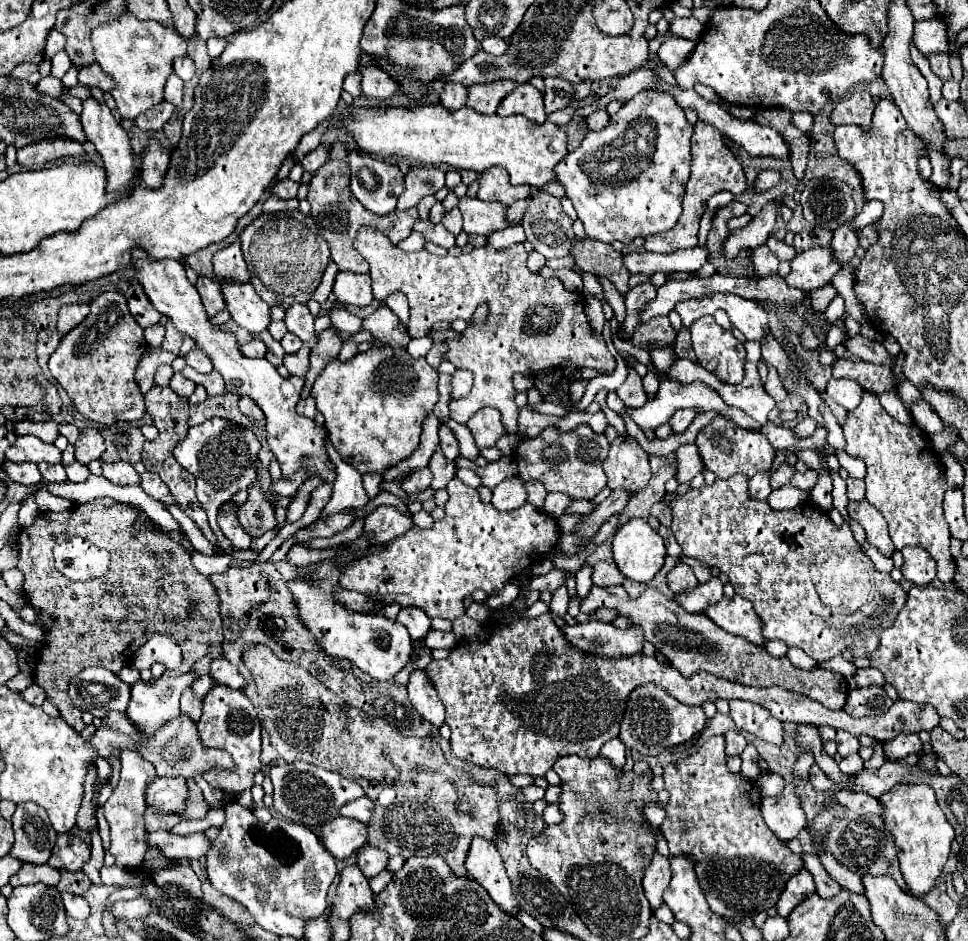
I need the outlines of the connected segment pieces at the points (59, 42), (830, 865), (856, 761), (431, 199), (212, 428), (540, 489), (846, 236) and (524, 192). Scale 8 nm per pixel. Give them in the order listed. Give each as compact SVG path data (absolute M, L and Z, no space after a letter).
M52 28L50 34L48 34L48 38L46 38L46 56L52 58L56 52L64 50L64 44L66 44L66 38Z
M826 848L820 850L820 852L822 852L822 854L818 854L818 858L820 858L824 870L826 870L842 888L850 888L852 892L864 894L864 890L862 890L862 886L860 886L860 876L854 876L846 866L842 866L842 864L832 856L832 852L826 852Z
M854 753L852 756L844 758L838 766L840 766L840 770L842 770L844 774L856 774L856 772L862 770L862 764L864 764L864 762L862 762L859 753Z
M434 195L426 196L419 201L416 207L422 220L426 221L429 219L430 209L436 202L437 200Z
M212 418L200 426L192 426L188 430L188 436L180 446L176 446L176 460L196 478L196 496L202 504L202 508L208 514L208 522L212 532L216 534L220 546L226 554L234 552L231 542L220 532L220 526L216 522L218 508L228 502L236 492L250 488L256 482L256 466L258 466L258 452L262 444L256 438L256 434L248 428L238 426L236 422L224 420L224 418Z
M532 480L532 482L524 484L524 488L526 488L526 492L528 492L528 500L534 502L534 504L542 510L544 498L546 498L546 494L548 494L546 488L544 488L544 484L540 484L540 480Z
M852 220L842 224L836 232L834 232L834 238L832 238L832 250L834 250L834 256L838 256L838 260L842 264L846 264L856 248L858 248L858 230L852 226Z
M492 166L486 172L480 174L480 190L478 198L484 202L502 202L502 204L514 204L516 200L528 198L532 188L528 184L512 186L508 180L508 172L502 166Z

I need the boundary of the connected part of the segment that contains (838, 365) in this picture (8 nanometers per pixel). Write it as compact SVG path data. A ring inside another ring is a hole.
M836 358L836 362L832 364L832 376L856 380L864 390L874 392L876 396L884 392L894 392L900 398L890 366L878 366L878 364L870 364L864 360L854 362L846 358Z

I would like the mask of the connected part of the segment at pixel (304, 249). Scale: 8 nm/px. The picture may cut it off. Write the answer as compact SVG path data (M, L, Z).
M292 210L292 212L280 212L280 214L260 214L250 226L244 228L244 232L240 234L240 242L242 242L242 252L246 258L246 264L250 268L250 284L254 286L254 290L260 294L260 298L268 304L268 306L292 306L292 304L306 304L314 290L320 284L320 278L330 262L330 250L328 244L324 242L324 238L320 236L316 222L312 216L304 216L300 210Z

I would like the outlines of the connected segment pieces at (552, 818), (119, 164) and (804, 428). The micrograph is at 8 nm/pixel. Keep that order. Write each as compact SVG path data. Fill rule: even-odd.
M548 804L546 810L544 810L544 814L542 814L542 818L544 818L546 824L558 824L564 816L562 816L562 812L558 810L556 804Z
M90 96L90 98L84 100L84 110L80 114L80 122L82 122L86 138L102 154L104 168L108 172L108 190L114 190L114 188L120 188L120 186L128 184L130 178L136 174L136 164L134 164L132 148L130 148L130 138L128 138L126 130L118 124L118 120L112 116L110 108L104 102L98 102L94 96Z
M808 416L808 418L804 418L802 422L798 422L796 424L796 428L794 428L794 432L800 436L800 438L806 438L806 436L812 436L814 434L814 430L816 430L816 422Z

